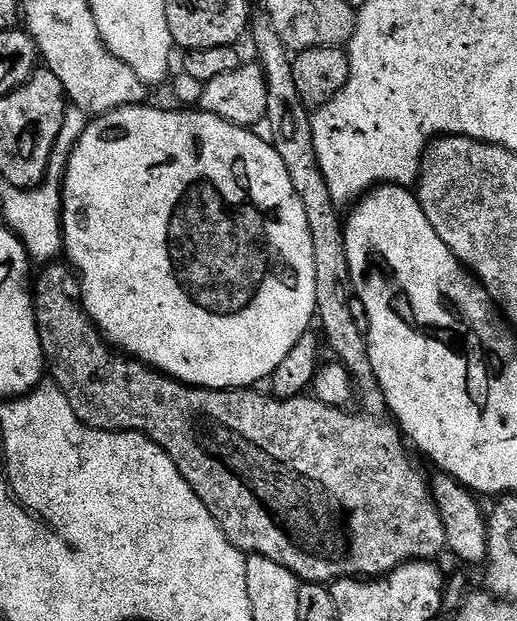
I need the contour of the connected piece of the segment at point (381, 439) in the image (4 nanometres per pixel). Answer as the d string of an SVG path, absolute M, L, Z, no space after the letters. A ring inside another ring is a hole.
M260 17L261 19L254 18L251 23L251 36L253 35L253 47L257 50L256 62L259 64L261 71L265 75L265 84L267 85L267 109L265 114L267 116L267 124L269 123L268 134L271 136L271 142L273 148L279 153L279 157L283 157L283 165L287 165L287 173L291 173L291 185L295 185L295 193L299 193L299 201L303 201L303 209L307 209L307 229L311 229L311 245L315 249L315 301L317 302L317 313L316 318L321 319L325 323L333 323L333 347L338 351L340 362L344 363L345 368L349 370L349 374L353 377L353 382L355 384L356 394L359 396L359 403L361 399L361 415L352 415L352 410L342 409L339 407L332 407L331 405L323 405L319 400L312 397L298 397L296 399L283 399L280 400L273 395L260 395L255 393L251 389L234 389L231 391L212 391L206 387L191 387L188 383L180 383L177 379L173 379L170 375L165 375L162 371L157 371L155 368L149 366L148 363L140 363L138 359L132 358L116 349L114 349L109 340L105 338L104 335L98 331L97 327L91 321L91 317L85 312L84 305L81 304L81 285L72 267L66 265L61 261L54 261L44 268L45 271L41 276L36 276L35 279L35 290L32 292L33 296L33 312L37 318L37 328L39 329L39 341L43 345L43 353L45 354L45 366L47 368L48 374L51 376L52 382L56 383L58 389L64 393L67 397L67 401L71 405L71 409L75 413L75 417L79 417L81 423L86 423L88 427L94 427L96 431L137 431L141 435L147 436L151 442L155 445L159 445L159 449L163 449L167 453L167 457L171 457L171 461L175 461L175 469L179 469L181 476L187 481L187 485L191 485L191 489L195 489L195 493L199 497L199 501L203 501L203 505L207 505L207 513L211 513L211 517L215 517L215 521L219 525L219 529L229 538L229 543L232 547L238 547L242 553L246 556L250 555L262 555L267 557L267 561L275 561L275 565L283 565L283 569L287 569L291 574L296 575L301 583L324 583L326 585L332 585L337 582L338 579L376 579L382 575L387 575L389 572L394 571L396 567L401 567L405 563L411 563L414 559L424 559L426 561L436 560L437 554L442 550L446 550L447 544L445 541L445 526L443 525L443 517L441 512L437 510L435 501L433 500L433 492L431 490L430 480L425 479L423 472L417 468L417 463L415 460L409 456L410 448L407 446L407 440L400 427L397 426L396 422L391 418L386 406L385 406L385 395L381 392L381 386L377 383L377 378L375 377L375 369L371 369L371 357L369 356L369 337L367 334L367 320L365 317L365 310L359 306L357 301L357 290L355 285L351 281L351 265L347 265L347 245L345 244L345 224L343 222L343 215L340 215L339 205L334 202L331 197L331 191L327 189L327 181L323 177L323 169L319 169L319 157L315 153L315 137L313 136L313 115L311 114L310 108L305 106L304 101L299 97L299 89L295 89L295 73L293 72L293 61L294 56L291 54L288 47L283 45L283 41L279 37L279 33L275 33L275 29L269 23L268 18Z

